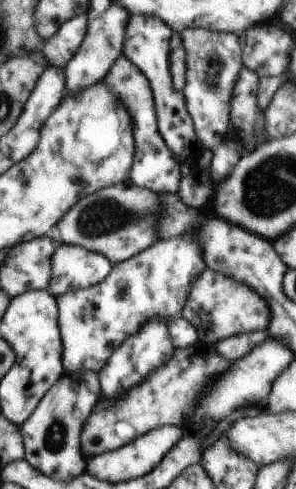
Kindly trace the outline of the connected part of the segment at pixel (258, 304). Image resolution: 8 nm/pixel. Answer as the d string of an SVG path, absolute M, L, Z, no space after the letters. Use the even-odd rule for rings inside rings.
M205 269L205 275L201 273L199 279L195 281L195 285L191 289L191 297L187 299L181 315L191 325L195 325L201 341L205 341L207 345L215 345L217 341L231 337L231 335L265 329L269 325L269 317L265 317L267 313L269 313L269 307L256 291L251 291L247 285L241 285L233 279L227 279L225 275L219 275L217 271ZM203 301L205 301L205 315L209 313L209 319L205 319L205 321L203 321ZM219 309L221 309L221 313L219 313Z

